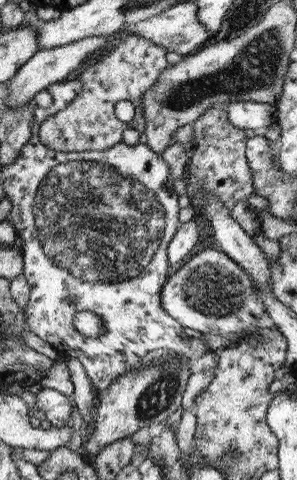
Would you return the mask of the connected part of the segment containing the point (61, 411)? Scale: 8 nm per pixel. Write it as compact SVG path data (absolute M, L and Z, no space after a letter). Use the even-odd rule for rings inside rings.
M40 388L36 393L36 404L28 411L33 414L38 410L44 413L45 424L54 427L64 427L70 423L72 412L71 397L60 394L51 388ZM37 408L37 409L36 409Z

